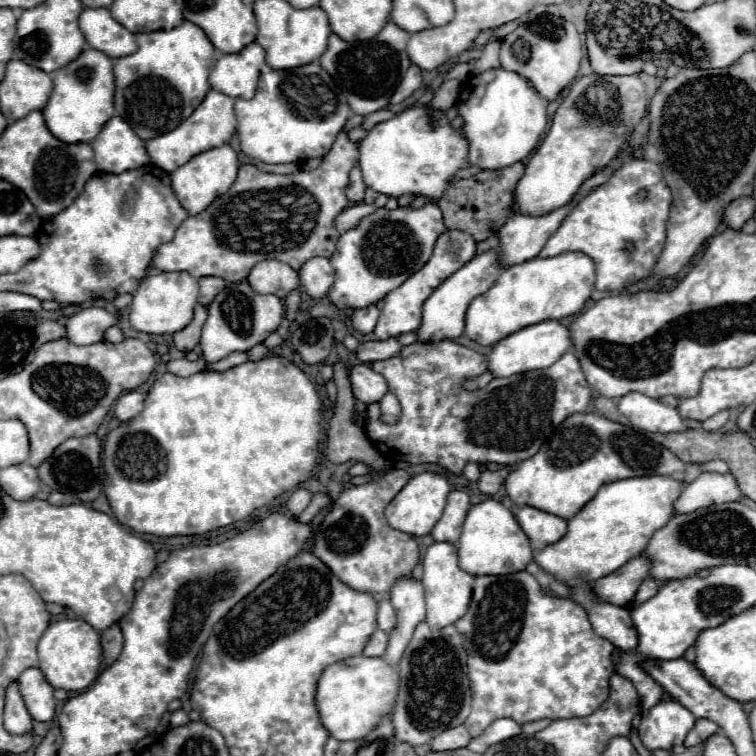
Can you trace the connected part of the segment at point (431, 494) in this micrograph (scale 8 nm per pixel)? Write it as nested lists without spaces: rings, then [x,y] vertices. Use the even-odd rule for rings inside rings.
[[[419,473],[419,475],[411,477],[409,483],[397,493],[397,497],[385,509],[385,517],[387,517],[389,527],[403,531],[411,537],[429,535],[445,509],[445,501],[447,501],[449,491],[451,491],[449,481],[439,473]]]

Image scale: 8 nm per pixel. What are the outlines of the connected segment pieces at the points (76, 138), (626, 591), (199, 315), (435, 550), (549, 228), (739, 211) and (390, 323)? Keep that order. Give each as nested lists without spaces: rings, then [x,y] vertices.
[[[85,49],[75,61],[51,73],[51,77],[53,77],[53,93],[43,109],[47,127],[55,137],[67,143],[93,141],[101,131],[101,127],[115,113],[115,107],[113,107],[115,79],[113,79],[111,59],[97,49]]]
[[[635,557],[617,571],[591,583],[591,595],[601,603],[629,605],[637,587],[645,581],[649,571],[649,561],[645,557]]]
[[[195,305],[195,317],[193,317],[193,321],[185,329],[181,329],[181,331],[177,331],[173,335],[173,343],[175,343],[175,347],[179,351],[191,351],[191,349],[195,349],[195,345],[199,343],[205,319],[207,319],[207,307]]]
[[[433,543],[423,557],[423,587],[427,603],[427,625],[431,629],[443,629],[455,623],[467,611],[471,601],[471,585],[475,577],[457,565],[457,549],[453,543]]]
[[[577,195],[569,205],[543,217],[527,217],[515,213],[511,219],[507,219],[507,223],[499,229],[499,263],[507,269],[535,259],[551,233],[555,233],[563,217],[579,199],[581,195]]]
[[[739,197],[731,205],[727,205],[723,213],[725,227],[731,227],[733,231],[739,231],[747,219],[755,215],[755,199],[753,197]]]
[[[445,231],[437,243],[435,243],[435,251],[431,255],[431,259],[427,261],[427,265],[423,269],[419,269],[415,275],[411,275],[401,287],[393,289],[385,299],[383,299],[383,309],[381,309],[381,317],[377,321],[375,327],[375,337],[377,339],[389,339],[389,337],[399,337],[401,333],[411,333],[417,331],[419,323],[421,323],[421,305],[423,301],[455,271],[459,271],[469,259],[473,259],[475,255],[475,239],[469,233],[463,231]]]

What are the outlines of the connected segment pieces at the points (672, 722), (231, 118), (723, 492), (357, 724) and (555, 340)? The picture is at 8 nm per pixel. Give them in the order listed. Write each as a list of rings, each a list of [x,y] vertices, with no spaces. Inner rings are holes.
[[[661,701],[643,713],[639,737],[649,751],[671,749],[683,745],[687,733],[693,729],[695,717],[677,701]]]
[[[211,89],[207,93],[207,97],[203,99],[203,103],[199,105],[199,109],[195,109],[195,113],[187,121],[183,121],[183,125],[179,125],[179,129],[173,129],[171,133],[163,133],[163,135],[155,137],[155,141],[145,143],[151,163],[167,173],[173,173],[175,169],[185,165],[191,157],[195,157],[203,151],[209,151],[213,147],[225,145],[231,139],[231,135],[235,133],[235,125],[237,125],[233,105],[235,105],[233,97],[227,97],[227,95]]]
[[[701,473],[695,481],[685,483],[681,495],[673,503],[673,513],[691,513],[709,505],[721,505],[727,501],[741,501],[739,487],[733,475]]]
[[[349,657],[325,667],[315,693],[319,719],[337,741],[363,739],[379,723],[383,713],[391,713],[395,705],[395,689],[399,685],[397,669],[391,669],[381,657]]]
[[[553,319],[541,321],[499,341],[499,345],[495,345],[487,355],[489,371],[495,377],[511,377],[515,373],[525,373],[531,369],[545,369],[551,367],[557,359],[561,359],[569,351],[569,347],[573,347],[573,331],[569,325]]]

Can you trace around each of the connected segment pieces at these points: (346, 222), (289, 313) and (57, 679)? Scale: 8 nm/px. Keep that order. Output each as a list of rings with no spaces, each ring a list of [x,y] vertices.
[[[379,195],[379,199],[373,203],[373,205],[367,205],[367,203],[357,203],[353,207],[347,207],[343,209],[343,213],[339,213],[339,217],[335,219],[335,229],[339,235],[343,235],[347,229],[355,227],[365,215],[373,213],[377,207],[383,207],[385,203],[389,201],[387,195]]]
[[[299,289],[285,297],[286,317],[290,322],[295,321],[295,314],[299,309]]]
[[[61,619],[51,623],[43,633],[43,637],[39,639],[37,651],[39,651],[39,669],[55,689],[81,691],[89,687],[99,675],[101,665],[99,633],[83,619]]]

